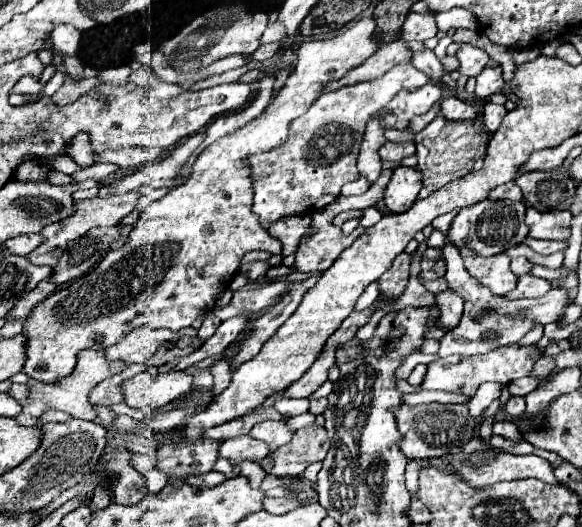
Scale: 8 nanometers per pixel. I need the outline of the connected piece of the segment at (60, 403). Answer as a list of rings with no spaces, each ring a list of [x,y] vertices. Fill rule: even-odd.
[[[84,349],[78,353],[78,363],[76,363],[74,373],[70,377],[66,377],[64,381],[60,381],[60,385],[46,385],[46,383],[30,381],[30,397],[28,397],[28,401],[22,403],[22,413],[16,417],[16,421],[22,425],[36,425],[38,423],[36,417],[40,417],[48,409],[66,411],[72,417],[94,421],[96,419],[96,407],[90,405],[90,401],[88,401],[90,389],[94,385],[98,385],[100,381],[104,381],[106,377],[110,377],[112,373],[124,371],[126,367],[128,367],[126,361],[108,361],[102,349]]]

